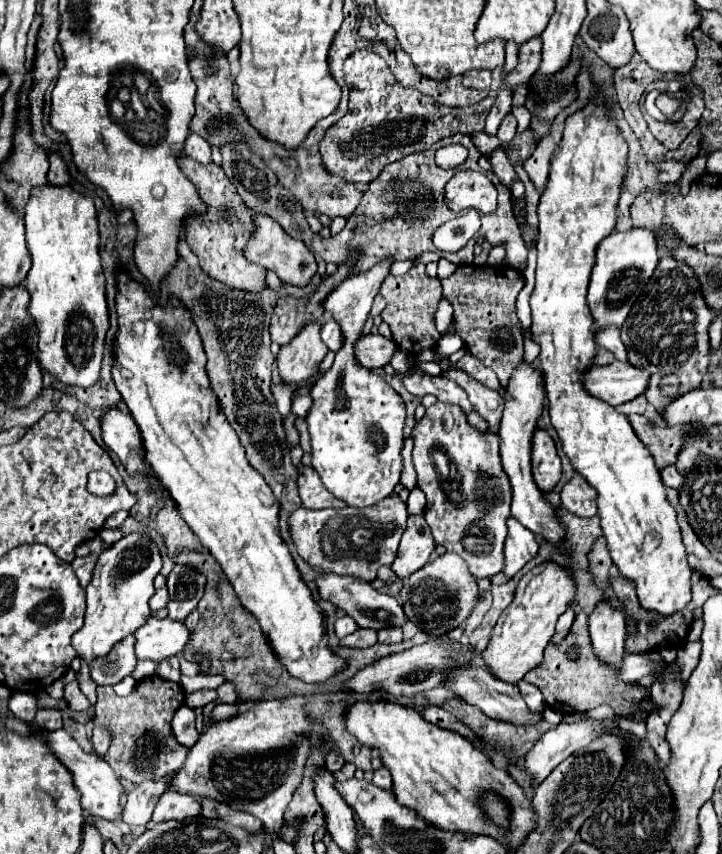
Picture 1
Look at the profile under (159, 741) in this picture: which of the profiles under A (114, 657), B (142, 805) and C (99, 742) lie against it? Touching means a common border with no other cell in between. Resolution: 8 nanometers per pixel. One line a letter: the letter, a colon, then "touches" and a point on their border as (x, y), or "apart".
A: touches (105, 684)
B: touches (150, 779)
C: touches (110, 737)

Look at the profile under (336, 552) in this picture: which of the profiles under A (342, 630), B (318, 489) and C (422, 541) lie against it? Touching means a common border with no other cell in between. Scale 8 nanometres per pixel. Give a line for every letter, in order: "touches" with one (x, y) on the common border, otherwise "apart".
A: apart
B: touches (323, 508)
C: touches (399, 541)

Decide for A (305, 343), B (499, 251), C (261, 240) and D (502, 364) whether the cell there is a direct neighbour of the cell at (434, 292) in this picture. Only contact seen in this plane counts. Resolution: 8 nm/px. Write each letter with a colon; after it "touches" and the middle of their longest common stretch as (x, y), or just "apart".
A: apart
B: apart
C: apart
D: touches (442, 288)

